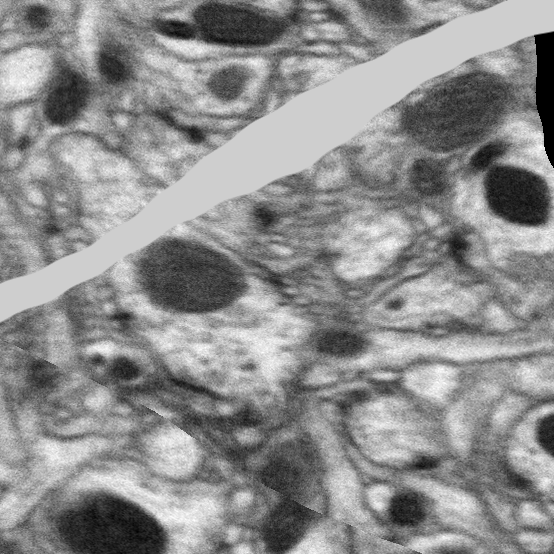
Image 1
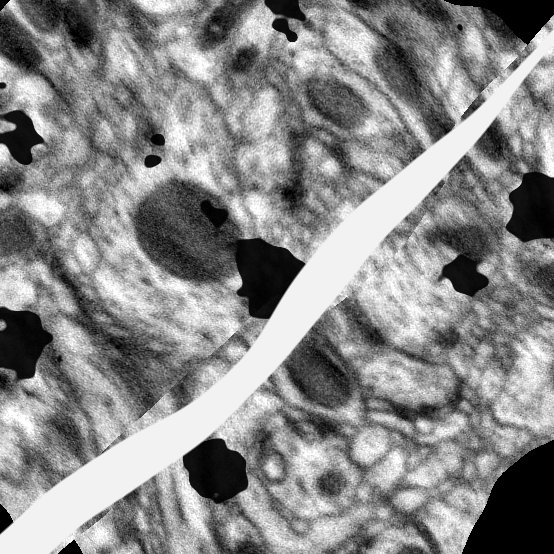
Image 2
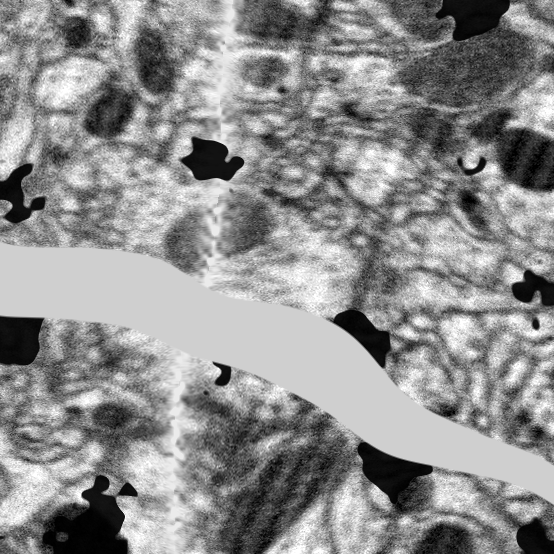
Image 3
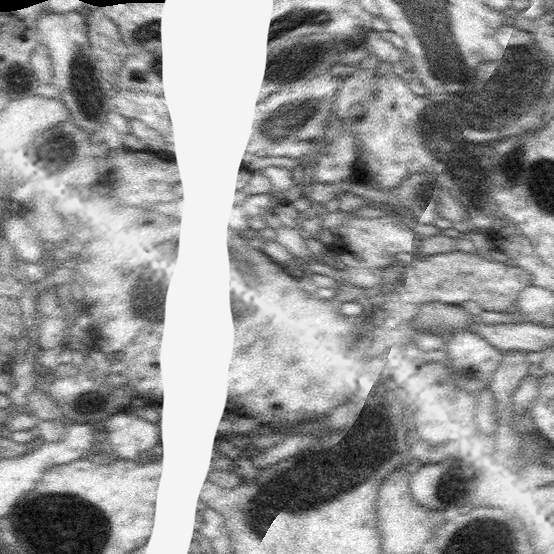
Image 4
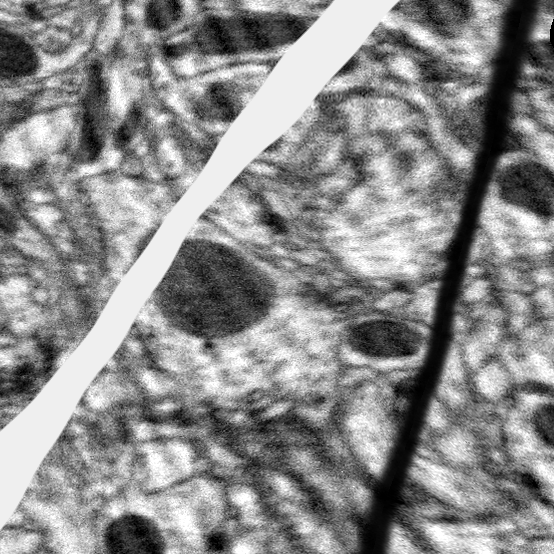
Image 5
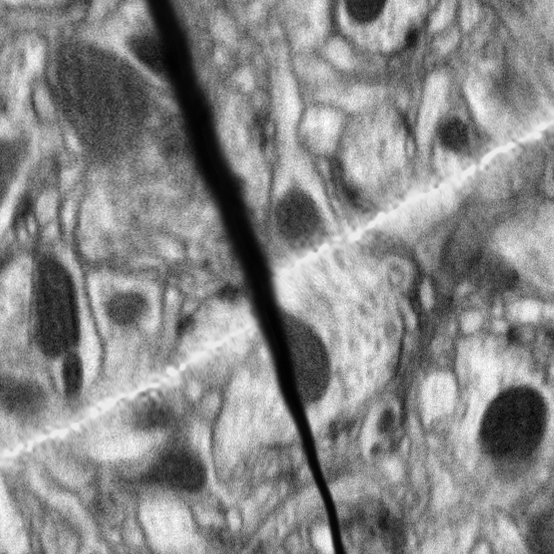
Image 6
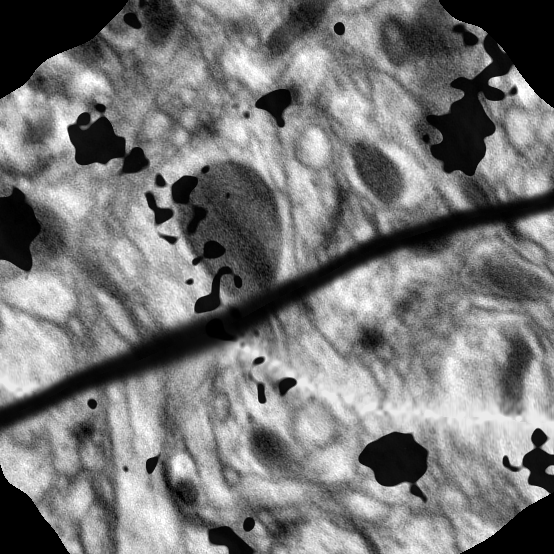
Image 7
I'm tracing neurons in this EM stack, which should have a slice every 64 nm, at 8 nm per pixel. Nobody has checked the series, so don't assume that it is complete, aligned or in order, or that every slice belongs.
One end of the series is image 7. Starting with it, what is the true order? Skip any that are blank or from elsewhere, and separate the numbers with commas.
7, 2, 5, 6, 1, 3, 4

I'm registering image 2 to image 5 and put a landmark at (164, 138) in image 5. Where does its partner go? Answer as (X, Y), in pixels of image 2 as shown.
(271, 89)

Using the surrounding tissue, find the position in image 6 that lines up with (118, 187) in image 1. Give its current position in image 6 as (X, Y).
(258, 399)

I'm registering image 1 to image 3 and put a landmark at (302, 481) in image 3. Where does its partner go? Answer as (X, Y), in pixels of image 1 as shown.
(303, 467)

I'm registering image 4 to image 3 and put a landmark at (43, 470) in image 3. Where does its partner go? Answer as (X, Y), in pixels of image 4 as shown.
(25, 463)

